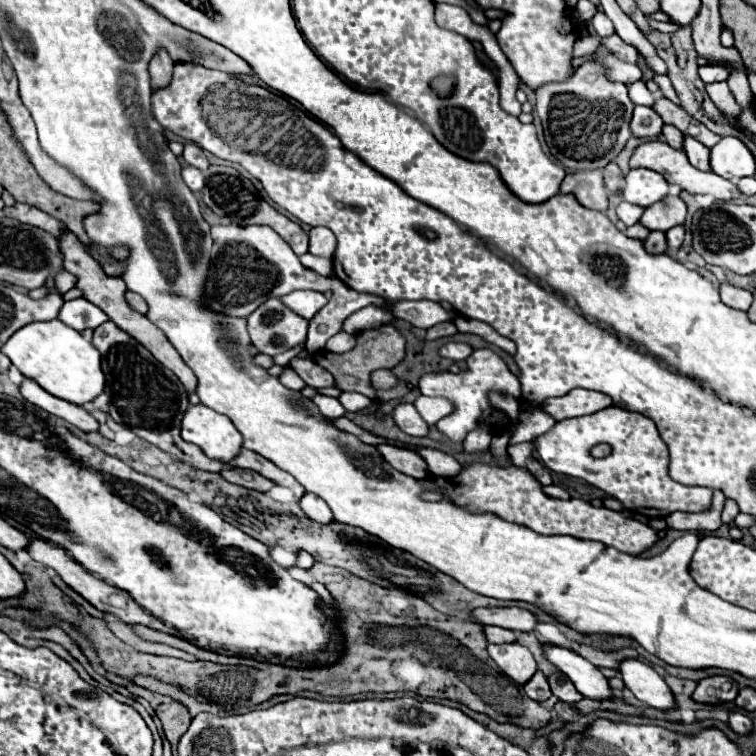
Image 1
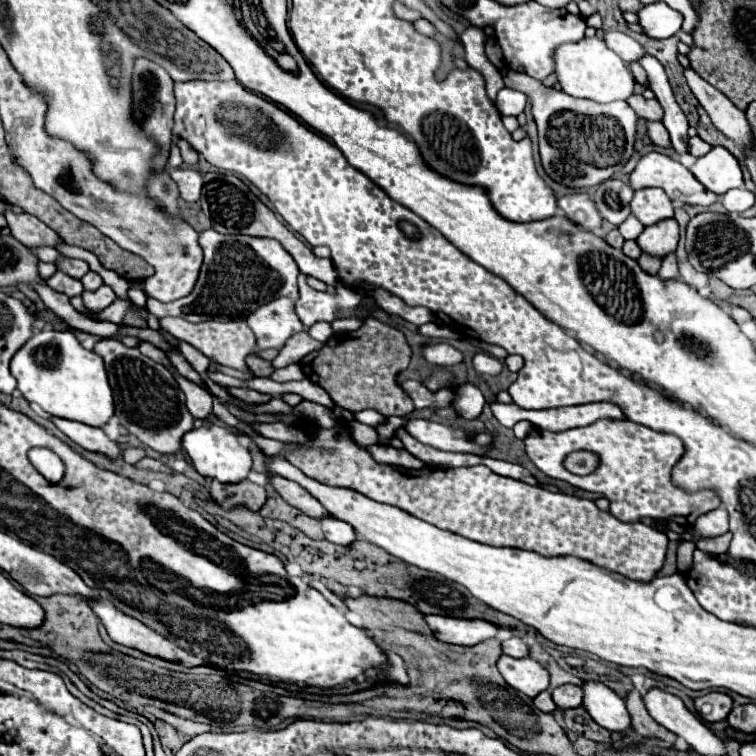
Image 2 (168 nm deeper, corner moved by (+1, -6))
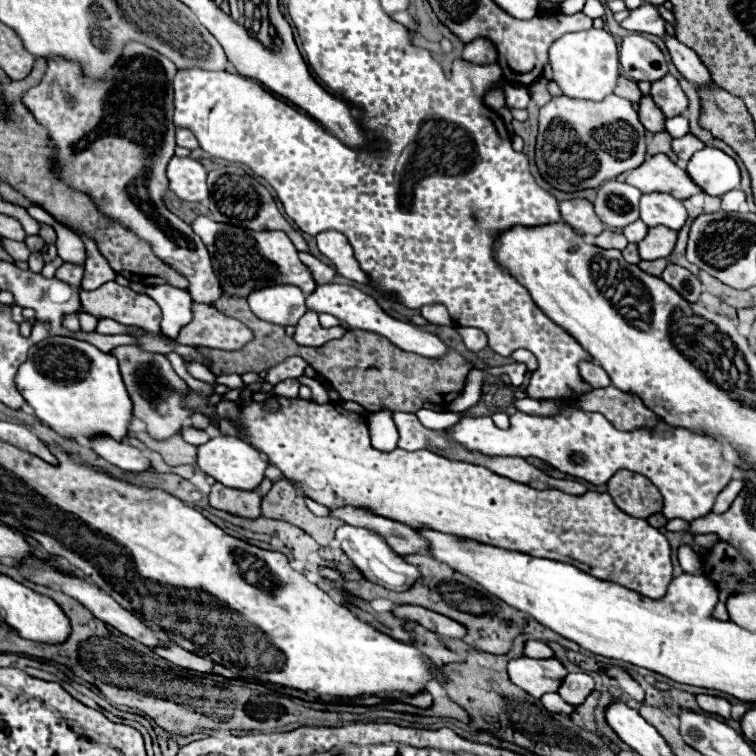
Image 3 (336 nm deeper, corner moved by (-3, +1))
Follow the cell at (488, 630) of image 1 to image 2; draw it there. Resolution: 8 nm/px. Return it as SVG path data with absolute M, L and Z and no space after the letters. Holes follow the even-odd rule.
M512 637L512 639L508 639L508 641L504 641L502 643L502 649L504 649L504 653L506 655L510 655L510 657L528 657L528 653L530 653L530 649L528 649L528 645L524 645L518 637Z

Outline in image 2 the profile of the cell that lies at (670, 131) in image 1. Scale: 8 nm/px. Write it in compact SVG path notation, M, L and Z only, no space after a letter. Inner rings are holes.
M648 121L646 123L648 127L648 137L654 145L660 145L660 147L670 147L670 135L666 131L666 127L660 123L660 121Z

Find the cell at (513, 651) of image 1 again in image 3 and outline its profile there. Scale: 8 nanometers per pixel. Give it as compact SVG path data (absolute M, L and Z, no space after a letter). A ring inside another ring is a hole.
M520 656L508 662L508 674L510 680L524 692L528 692L534 698L540 698L546 692L558 690L566 676L566 670L556 658L536 660Z

